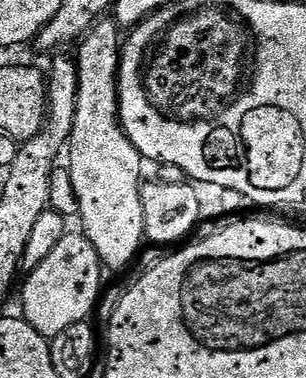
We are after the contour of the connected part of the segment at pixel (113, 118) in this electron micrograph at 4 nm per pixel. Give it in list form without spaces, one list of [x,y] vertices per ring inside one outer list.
[[[100,19],[77,47],[76,116],[66,148],[66,167],[76,191],[81,231],[109,271],[124,269],[135,258],[146,235],[141,187],[144,157],[132,146],[119,118],[120,31],[115,19]]]

